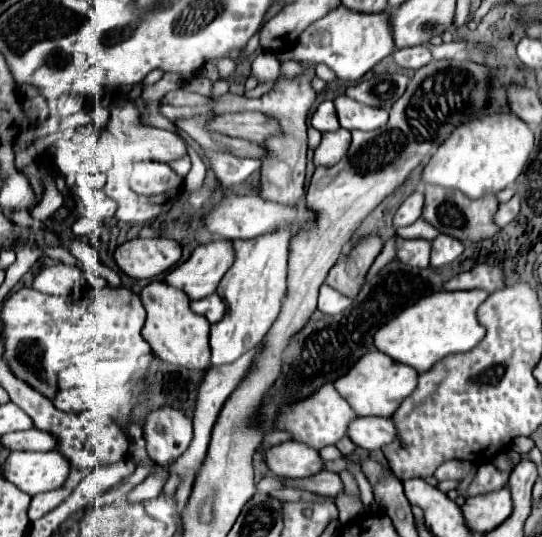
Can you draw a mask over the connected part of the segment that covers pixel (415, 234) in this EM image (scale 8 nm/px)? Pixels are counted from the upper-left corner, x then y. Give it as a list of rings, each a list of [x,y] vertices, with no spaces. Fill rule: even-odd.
[[[417,219],[415,225],[403,227],[403,229],[397,231],[399,237],[405,237],[405,239],[427,239],[427,241],[431,241],[437,233],[439,233],[439,231],[437,231],[433,225],[425,223],[423,219]]]

